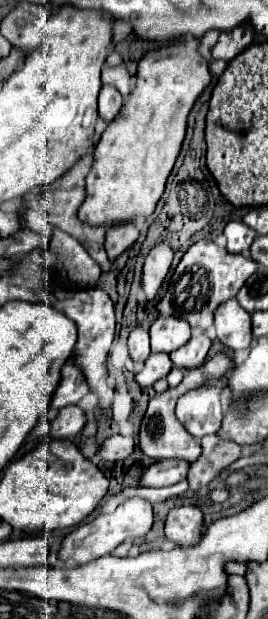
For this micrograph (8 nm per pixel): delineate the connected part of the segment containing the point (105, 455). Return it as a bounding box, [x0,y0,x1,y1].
[98,435,134,461]

